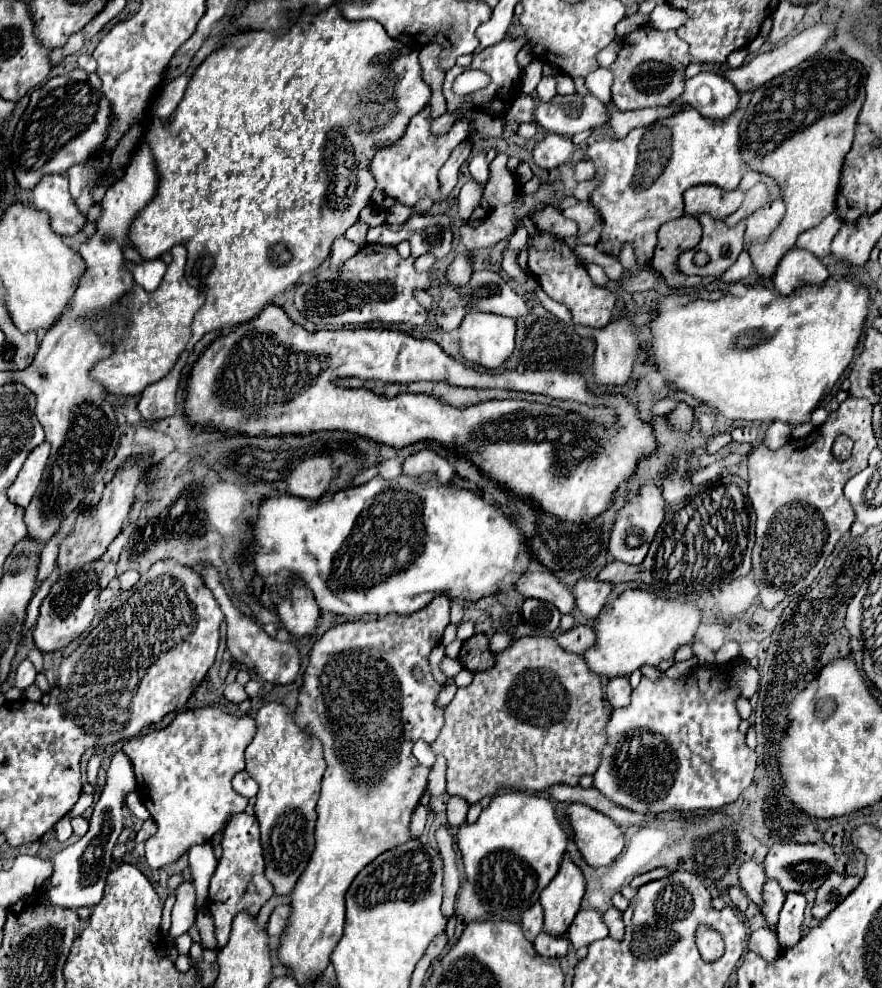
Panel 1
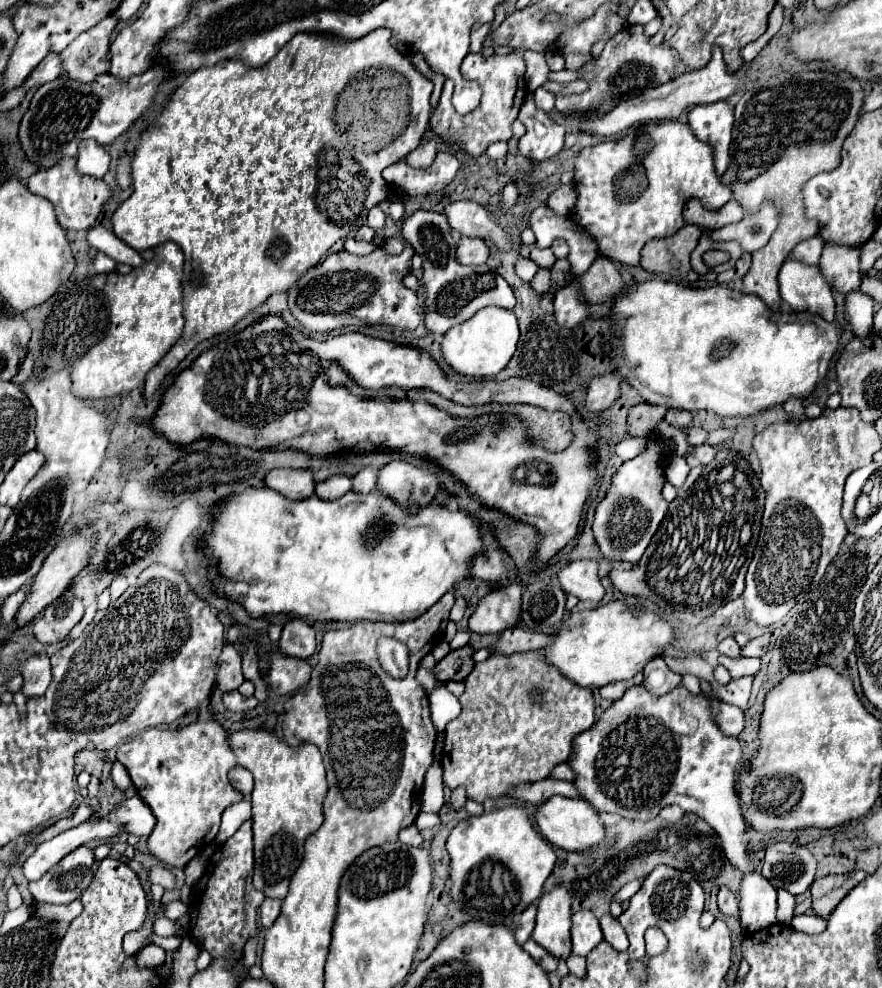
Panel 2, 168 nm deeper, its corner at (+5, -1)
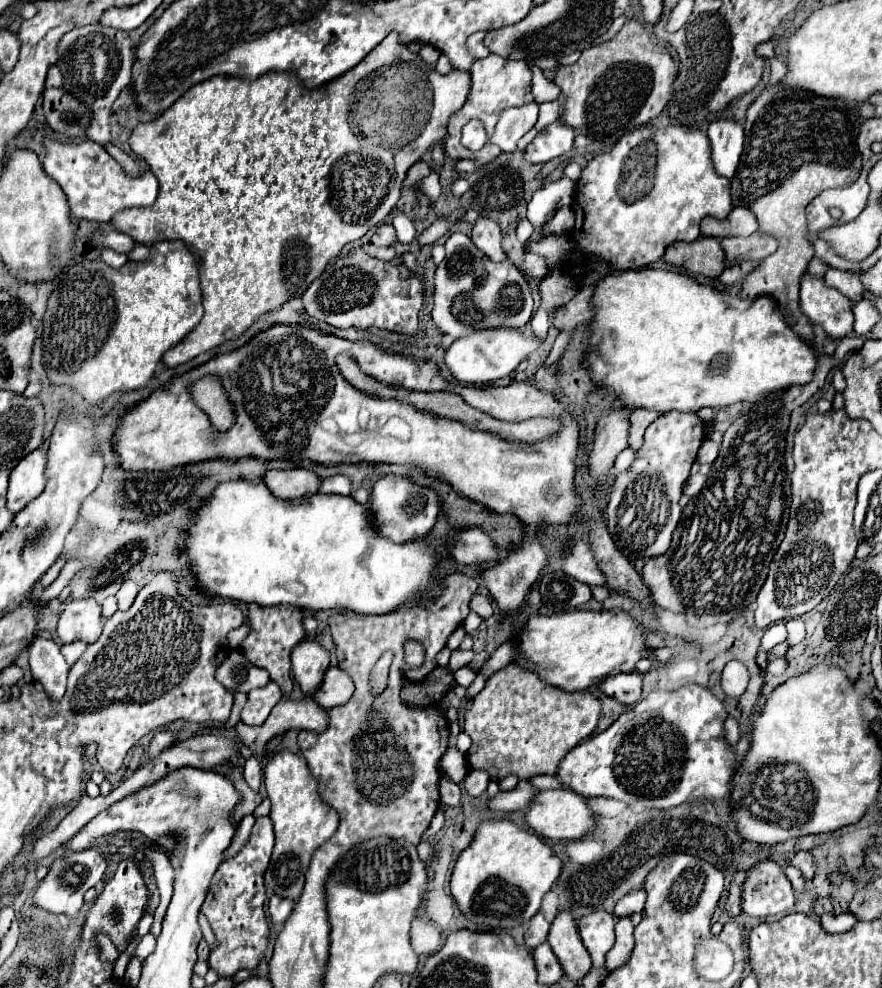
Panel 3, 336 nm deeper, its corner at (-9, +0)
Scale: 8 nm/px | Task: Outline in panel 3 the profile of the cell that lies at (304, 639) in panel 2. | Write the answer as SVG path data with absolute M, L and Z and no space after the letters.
M304 638L294 646L292 672L306 696L310 696L322 680L326 666L330 666L330 654L316 638Z

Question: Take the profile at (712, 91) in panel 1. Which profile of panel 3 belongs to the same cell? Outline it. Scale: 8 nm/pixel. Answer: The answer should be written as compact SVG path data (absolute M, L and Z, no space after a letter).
M716 118L708 124L712 160L718 174L732 178L744 150L744 124L730 118Z

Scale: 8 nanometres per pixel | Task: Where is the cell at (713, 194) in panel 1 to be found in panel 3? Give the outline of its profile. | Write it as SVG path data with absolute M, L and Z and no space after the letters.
M736 206L728 218L718 220L714 216L706 216L700 222L700 232L702 236L750 236L752 232L758 230L758 222L750 210L744 206Z

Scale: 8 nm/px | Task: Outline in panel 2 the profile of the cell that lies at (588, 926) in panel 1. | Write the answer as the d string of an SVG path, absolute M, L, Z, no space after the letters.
M578 911L572 915L572 953L588 955L604 937L600 923L592 911Z

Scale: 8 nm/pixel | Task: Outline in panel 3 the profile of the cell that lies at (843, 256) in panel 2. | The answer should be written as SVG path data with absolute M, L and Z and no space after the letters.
M828 268L826 276L824 276L826 284L836 288L838 292L842 292L846 298L850 298L852 302L858 302L864 294L864 286L860 280L860 274L856 272L848 272L848 270L838 270L838 268Z

